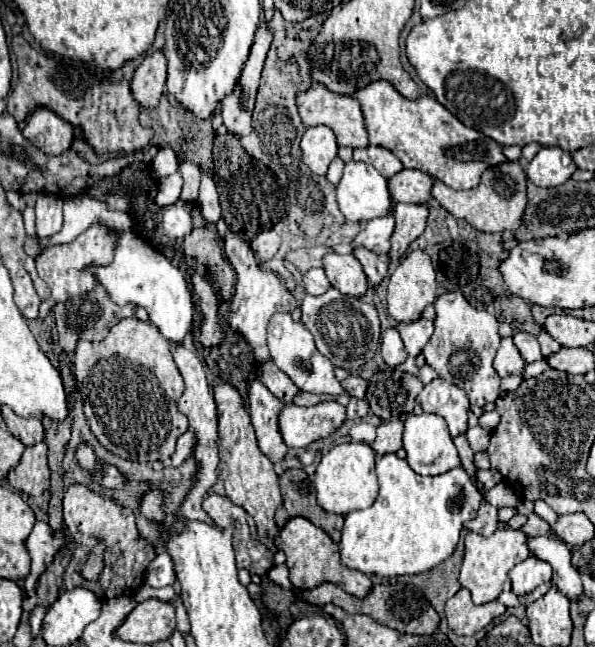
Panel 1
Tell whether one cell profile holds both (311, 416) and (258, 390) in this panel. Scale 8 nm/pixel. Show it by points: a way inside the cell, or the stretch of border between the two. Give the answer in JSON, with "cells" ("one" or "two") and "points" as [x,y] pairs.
{"cells":"two","points":[[284,404],[278,418],[278,424],[281,435],[290,450]]}

